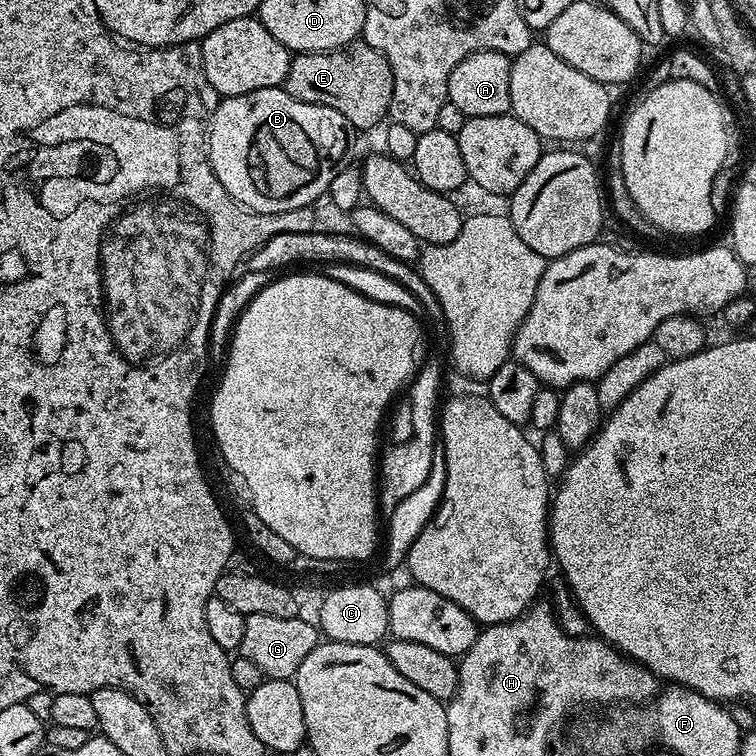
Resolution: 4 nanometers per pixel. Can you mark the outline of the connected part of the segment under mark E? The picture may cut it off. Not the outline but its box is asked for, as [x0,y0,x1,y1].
[282,43,394,129]

